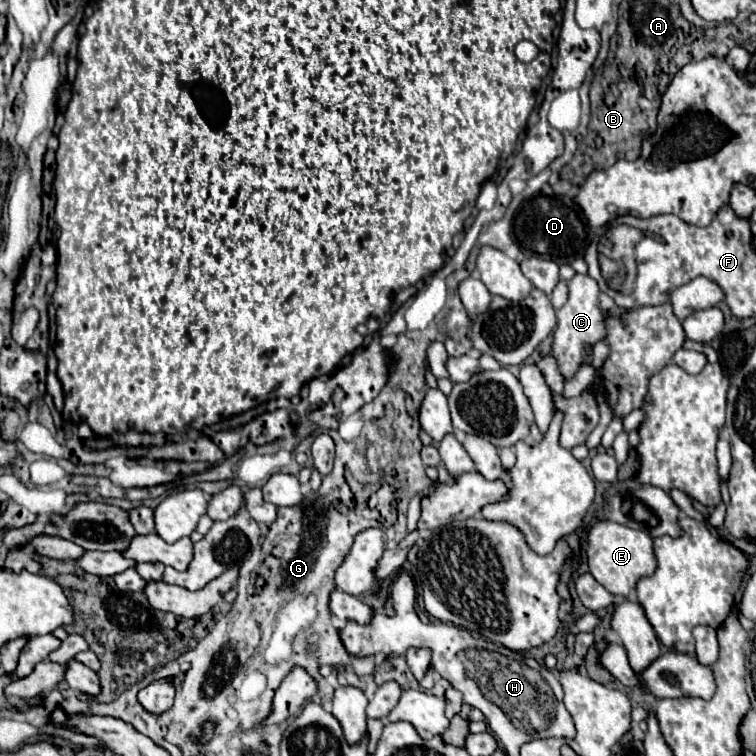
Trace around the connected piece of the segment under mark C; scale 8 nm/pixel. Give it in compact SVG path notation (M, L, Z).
M574 275L568 281L568 301L564 307L556 313L558 315L558 327L554 333L554 343L552 343L552 355L560 363L560 371L566 379L570 379L582 365L584 359L584 345L586 343L596 343L598 339L604 339L606 329L604 329L604 315L598 307L598 283L590 275Z

